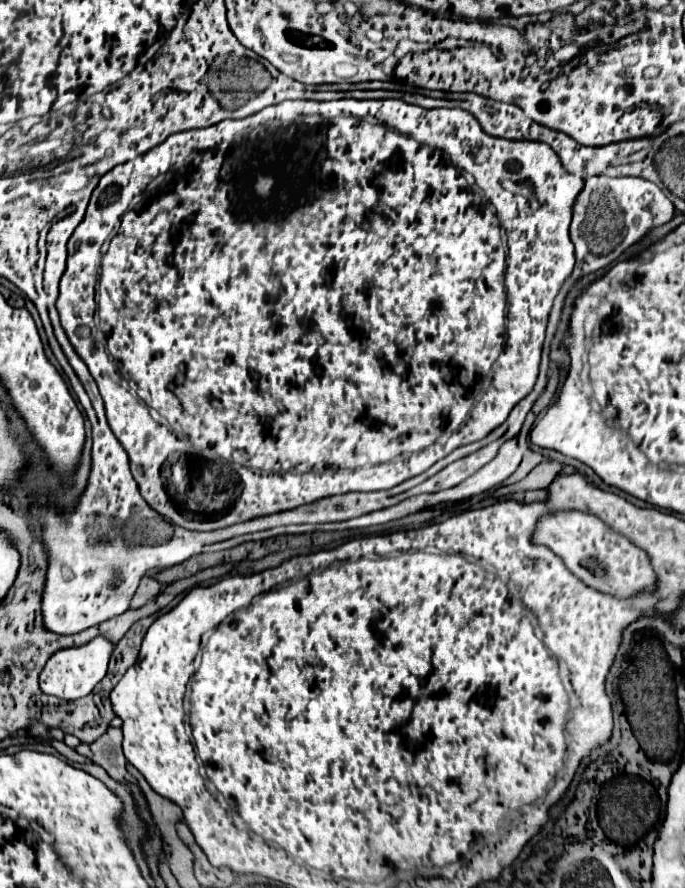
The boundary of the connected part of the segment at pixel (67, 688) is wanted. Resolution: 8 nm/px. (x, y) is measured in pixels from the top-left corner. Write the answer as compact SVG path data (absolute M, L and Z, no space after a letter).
M103 636L93 638L85 646L65 648L65 650L55 652L47 660L47 664L45 664L45 668L39 676L41 690L49 696L57 696L57 698L63 698L63 700L77 700L81 696L87 696L95 688L95 684L105 676L111 652L113 652L113 644L109 640L105 640Z

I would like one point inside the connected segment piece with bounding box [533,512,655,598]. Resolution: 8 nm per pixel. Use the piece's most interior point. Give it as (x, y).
(603, 559)

